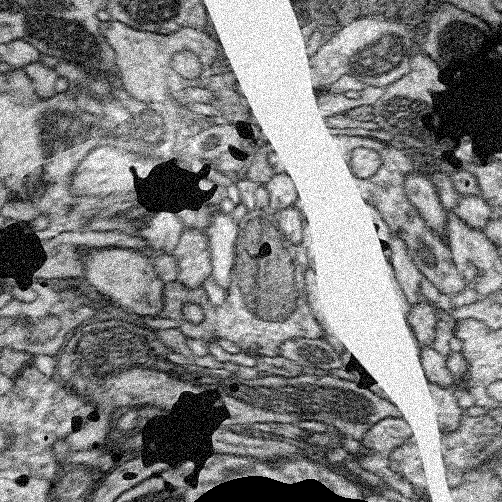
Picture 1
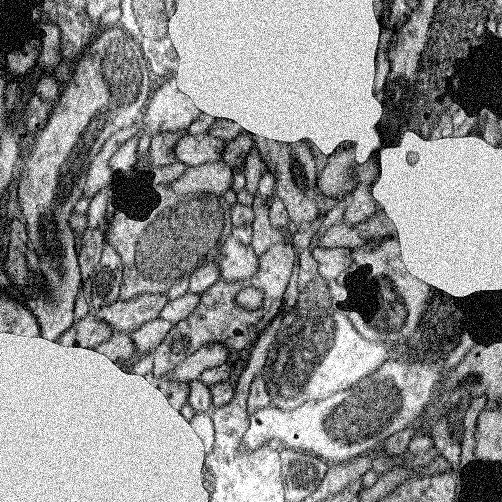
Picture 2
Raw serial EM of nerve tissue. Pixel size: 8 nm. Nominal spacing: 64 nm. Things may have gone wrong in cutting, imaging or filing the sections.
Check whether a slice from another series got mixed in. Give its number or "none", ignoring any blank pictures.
none

